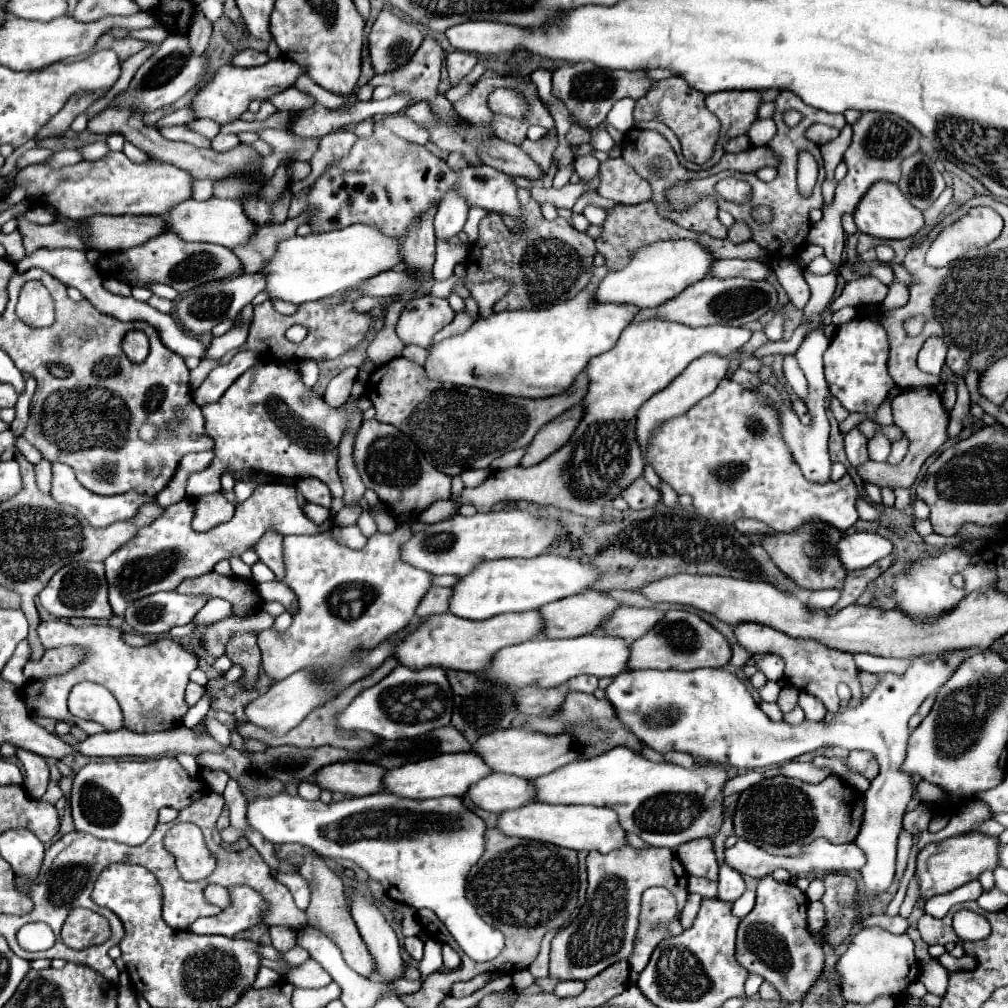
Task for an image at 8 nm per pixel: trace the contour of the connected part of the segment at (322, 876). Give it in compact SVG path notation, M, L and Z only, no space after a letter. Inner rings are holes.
M310 853L304 857L304 863L302 867L298 869L300 875L304 879L310 881L310 887L312 887L312 901L306 909L306 915L308 915L308 925L320 929L326 937L334 939L334 943L338 945L338 949L342 951L344 955L344 961L362 977L370 977L374 971L374 959L370 959L370 951L366 951L366 943L362 943L362 935L348 911L348 905L346 905L346 897L344 897L344 885L342 885L342 879L322 861L320 855L316 853Z

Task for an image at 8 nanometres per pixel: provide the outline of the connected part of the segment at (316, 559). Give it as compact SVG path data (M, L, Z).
M408 527L386 535L374 533L360 551L338 545L330 533L284 537L286 577L282 583L296 593L298 609L284 633L272 629L258 633L262 667L272 681L300 669L314 671L320 679L334 679L348 659L378 647L412 623L422 595L430 589L432 575L400 559L400 545L410 535Z

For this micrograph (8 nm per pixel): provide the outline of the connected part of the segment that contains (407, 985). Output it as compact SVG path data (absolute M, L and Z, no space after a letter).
M398 979L398 983L394 983L394 989L398 991L398 995L408 995L408 993L416 993L422 987L422 979L410 981L410 979Z

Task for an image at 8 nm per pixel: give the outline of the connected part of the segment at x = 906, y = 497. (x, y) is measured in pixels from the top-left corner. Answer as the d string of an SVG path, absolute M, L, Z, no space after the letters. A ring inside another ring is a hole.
M896 489L896 509L900 511L908 511L910 505L912 505L912 495L910 495L910 489Z

